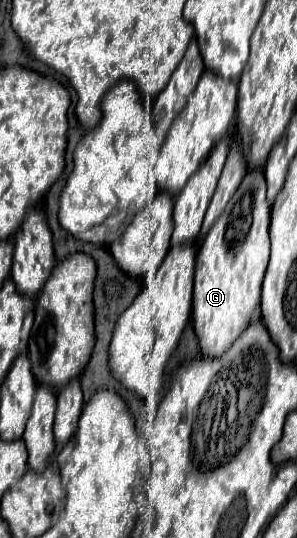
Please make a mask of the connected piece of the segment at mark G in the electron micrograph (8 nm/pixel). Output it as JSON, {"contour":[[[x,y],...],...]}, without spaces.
{"contour":[[[252,168],[244,176],[238,192],[226,204],[222,216],[214,222],[214,228],[206,234],[198,256],[196,256],[196,272],[194,272],[194,296],[192,296],[192,322],[196,336],[200,338],[202,354],[210,358],[222,356],[232,342],[242,334],[242,330],[250,324],[254,310],[260,306],[260,286],[266,272],[270,256],[270,204],[266,200],[266,182],[262,176],[262,168]]]}

